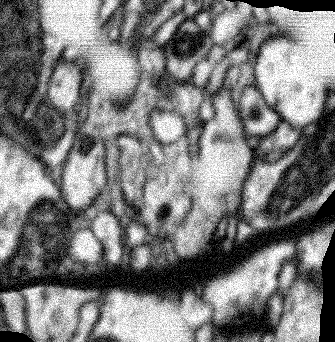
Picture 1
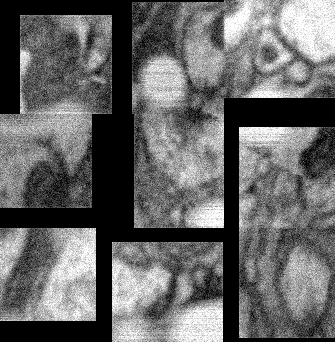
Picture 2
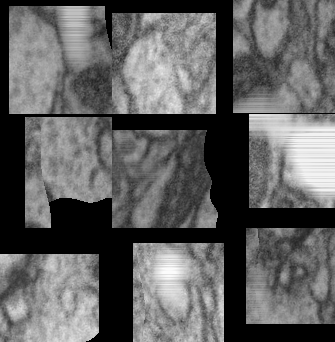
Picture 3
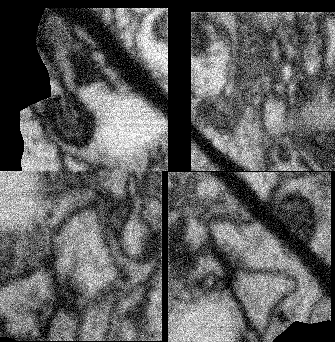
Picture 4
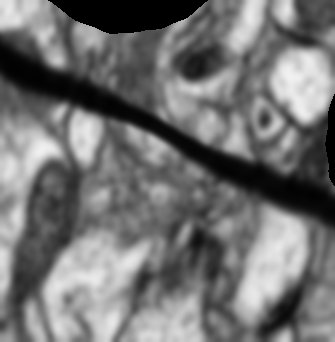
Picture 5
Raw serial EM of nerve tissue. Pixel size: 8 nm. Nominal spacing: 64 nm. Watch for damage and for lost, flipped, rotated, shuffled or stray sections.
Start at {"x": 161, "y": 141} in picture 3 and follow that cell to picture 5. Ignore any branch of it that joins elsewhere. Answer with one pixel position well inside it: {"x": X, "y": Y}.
{"x": 285, "y": 144}

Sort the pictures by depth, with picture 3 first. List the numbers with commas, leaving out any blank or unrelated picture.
3, 1, 5, 4, 2

